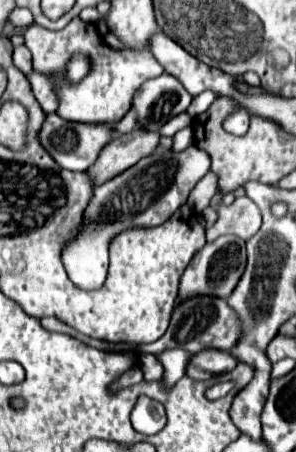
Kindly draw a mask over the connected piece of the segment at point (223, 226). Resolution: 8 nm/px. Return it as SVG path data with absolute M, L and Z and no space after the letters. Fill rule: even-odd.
M215 194L211 208L217 212L217 222L207 230L207 240L215 240L223 234L235 234L243 240L249 240L261 228L262 216L259 208L247 198L235 198L231 206L221 204L223 194Z

